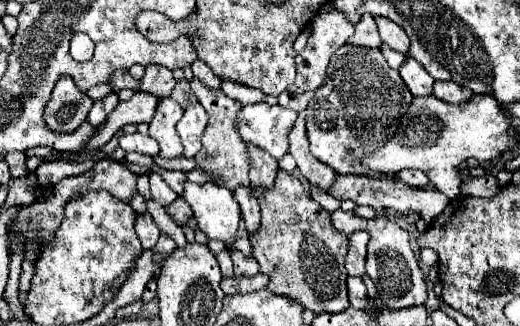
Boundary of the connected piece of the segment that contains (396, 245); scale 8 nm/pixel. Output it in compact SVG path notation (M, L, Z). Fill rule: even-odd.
M340 210L332 212L332 222L334 222L336 230L340 230L346 235L356 230L366 230L370 234L368 256L366 256L366 274L376 284L378 296L386 308L400 310L400 308L408 308L408 306L426 302L428 294L426 294L424 274L410 248L410 236L404 228L400 228L394 220L390 220L386 216L376 216L372 220L366 220L352 212L340 212Z

